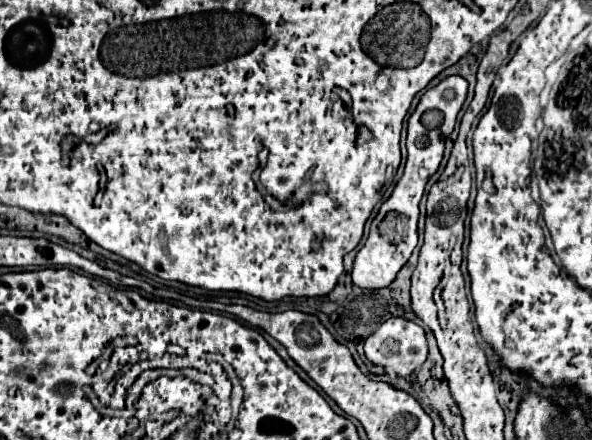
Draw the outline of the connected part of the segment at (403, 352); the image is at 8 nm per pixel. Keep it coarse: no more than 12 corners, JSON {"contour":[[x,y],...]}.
{"contour":[[392,317],[364,341],[364,355],[406,379],[426,361],[424,329]]}

